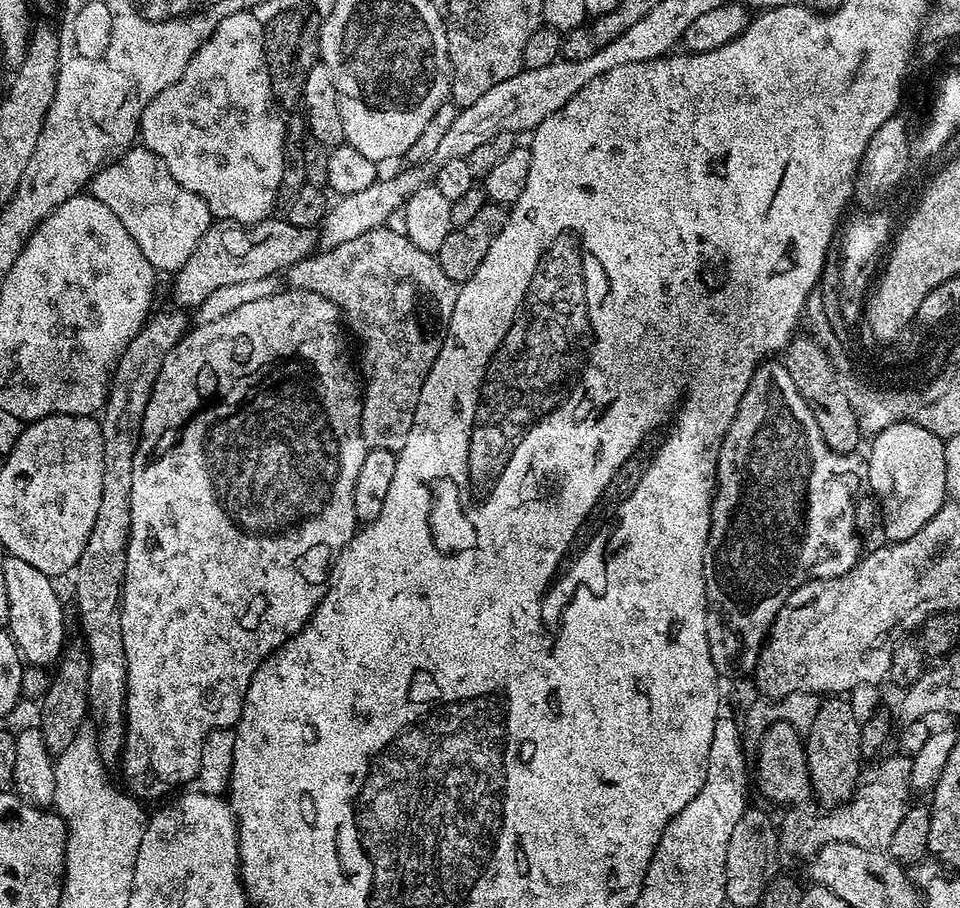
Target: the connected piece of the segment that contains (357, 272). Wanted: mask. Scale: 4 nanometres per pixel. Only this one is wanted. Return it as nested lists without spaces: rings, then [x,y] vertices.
[[[386,226],[366,230],[366,234],[354,238],[352,242],[342,242],[342,246],[317,251],[305,260],[290,265],[286,269],[287,276],[292,288],[322,294],[322,298],[330,298],[330,302],[339,306],[351,335],[353,332],[360,343],[358,364],[362,369],[364,441],[369,448],[400,452],[402,446],[406,446],[426,374],[430,374],[438,358],[438,350],[442,350],[442,342],[448,334],[450,314],[454,314],[457,285],[446,278],[446,274],[442,274],[442,266],[433,253],[418,250],[418,246],[414,246],[408,236]]]

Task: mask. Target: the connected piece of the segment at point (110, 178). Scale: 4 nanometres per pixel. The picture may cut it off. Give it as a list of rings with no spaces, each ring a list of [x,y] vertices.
[[[133,146],[115,160],[99,168],[90,181],[90,195],[98,198],[98,202],[110,206],[114,214],[118,214],[118,222],[122,222],[122,226],[130,230],[130,238],[138,242],[142,254],[146,254],[146,262],[150,262],[150,266],[160,274],[164,272],[175,274],[182,266],[186,266],[186,258],[194,254],[194,246],[198,246],[198,238],[206,234],[214,219],[206,202],[202,202],[198,194],[186,190],[186,186],[174,182],[174,174],[166,170],[166,162],[162,162],[158,154],[143,146]]]

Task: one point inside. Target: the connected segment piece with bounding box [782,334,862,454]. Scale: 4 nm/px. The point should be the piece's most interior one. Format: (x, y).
(813, 371)

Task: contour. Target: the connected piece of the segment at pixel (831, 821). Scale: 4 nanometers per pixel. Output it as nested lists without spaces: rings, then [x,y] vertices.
[[[894,752],[894,755],[886,758],[883,757],[877,761],[876,765],[861,769],[858,775],[858,784],[852,799],[848,800],[842,805],[829,809],[826,814],[814,814],[804,810],[805,808],[796,806],[787,809],[787,812],[781,822],[778,822],[778,832],[780,828],[780,840],[777,839],[777,847],[781,857],[784,859],[792,858],[794,860],[808,860],[822,848],[822,846],[829,845],[830,842],[850,842],[856,846],[862,846],[863,849],[874,849],[876,851],[887,851],[892,842],[892,837],[898,828],[902,818],[909,805],[908,798],[912,796],[912,789],[910,786],[910,774],[912,757],[900,752]]]

